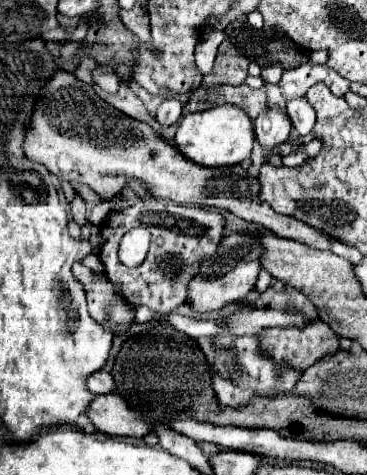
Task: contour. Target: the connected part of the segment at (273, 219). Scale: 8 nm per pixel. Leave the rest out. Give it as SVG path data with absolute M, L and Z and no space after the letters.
M57 72L51 78L51 84L43 88L43 100L39 100L39 108L35 108L35 116L31 118L31 132L27 134L25 140L25 152L31 160L45 164L49 172L59 176L61 180L69 182L81 182L91 186L103 200L109 200L111 196L119 194L125 186L129 184L139 184L147 192L151 192L159 200L173 200L177 204L199 204L199 206L215 206L215 208L225 208L233 214L237 214L243 220L257 222L265 228L269 228L273 234L289 240L297 240L303 244L311 242L311 232L317 232L309 228L307 224L299 220L291 220L289 216L281 216L273 212L267 204L261 204L257 198L257 186L249 182L249 172L243 170L239 164L237 166L225 166L225 168L205 168L201 164L195 164L187 156L179 152L179 148L157 134L147 122L139 122L105 100L99 98L99 94L93 90L93 86L81 82L75 78L71 72Z

